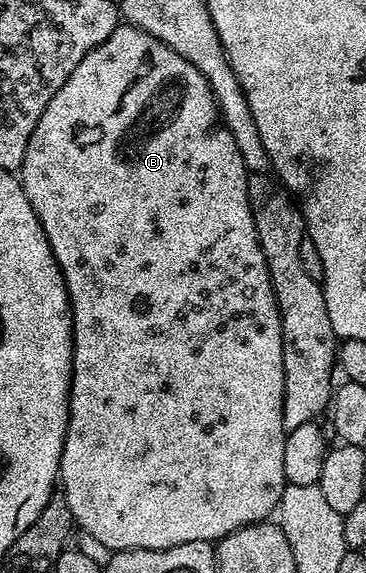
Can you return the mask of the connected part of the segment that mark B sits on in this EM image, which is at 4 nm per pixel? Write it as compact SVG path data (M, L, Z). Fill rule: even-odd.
M121 23L119 28L106 38L106 42L99 44L94 50L90 50L74 66L70 78L62 82L62 86L50 98L50 106L42 110L42 118L38 118L38 126L34 126L34 134L30 134L30 142L26 146L26 158L24 165L18 169L18 179L24 188L26 198L30 206L34 206L34 214L38 214L38 222L42 222L42 230L50 242L50 250L58 262L58 266L64 275L68 301L72 307L72 389L68 395L68 425L66 426L66 438L64 449L60 459L59 487L62 489L64 500L70 506L70 514L73 521L92 540L97 540L102 547L112 552L125 552L131 548L145 548L146 550L163 550L182 546L186 542L218 542L222 537L228 536L234 530L244 528L247 524L259 524L267 521L268 516L277 511L280 499L286 487L284 471L282 470L282 454L284 453L284 351L282 350L282 322L280 311L276 305L276 295L270 282L270 270L266 266L266 258L262 254L262 246L258 242L258 230L254 226L254 218L248 201L248 178L249 170L242 162L242 154L238 150L238 142L230 134L230 130L220 119L220 111L216 108L216 99L206 82L206 78L182 54L170 50L158 38L154 38L141 28L135 28L133 24Z

